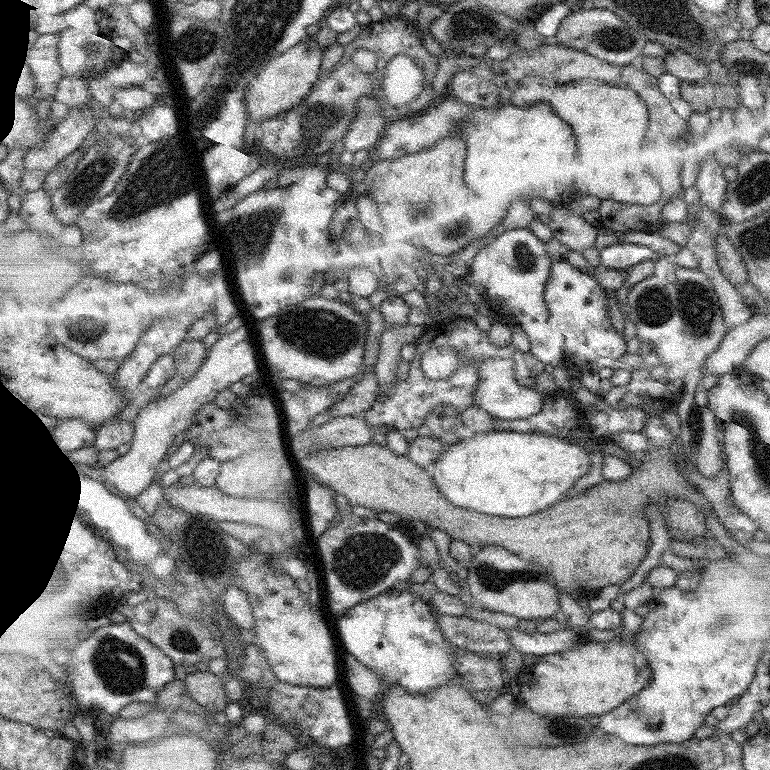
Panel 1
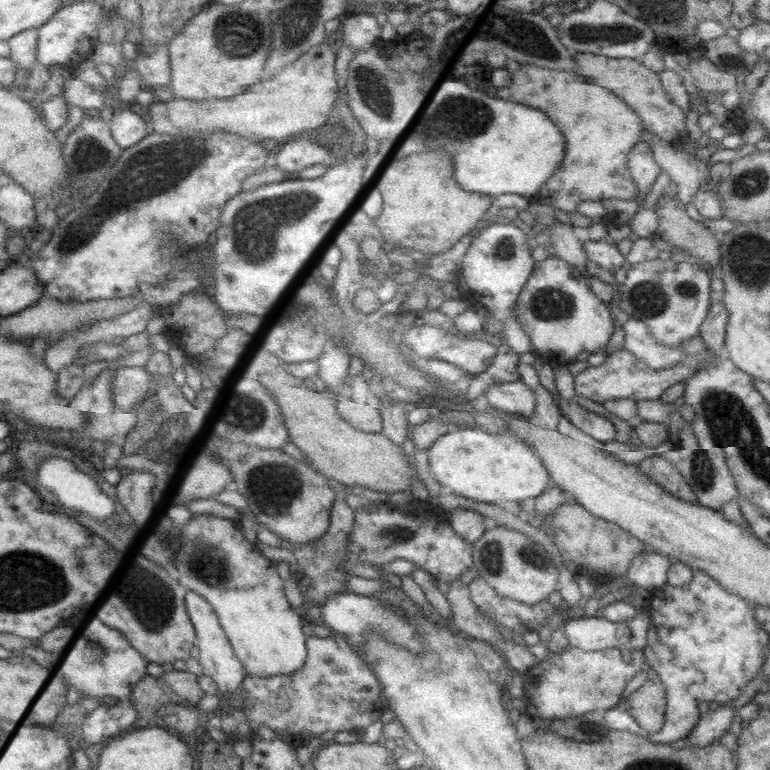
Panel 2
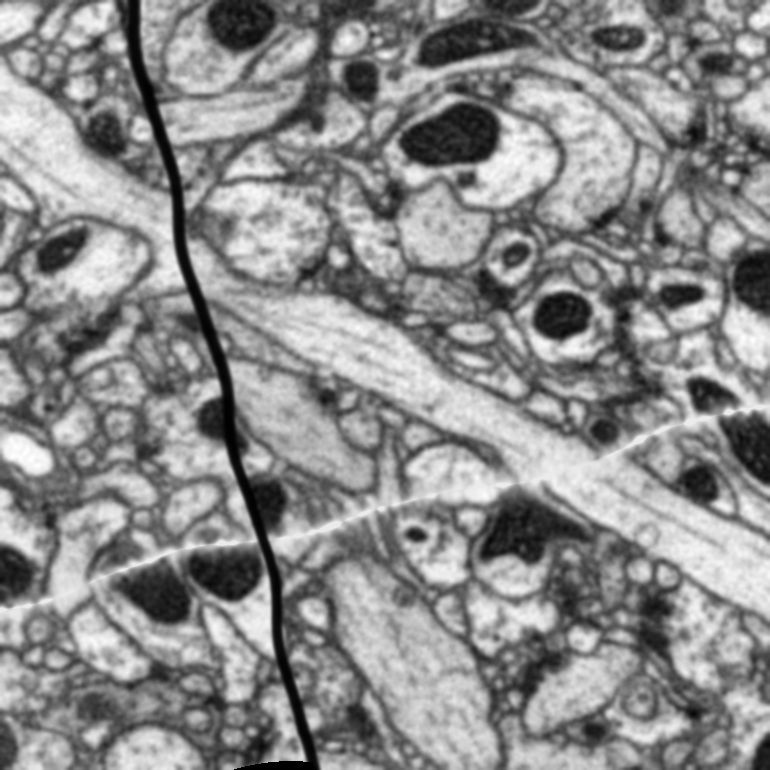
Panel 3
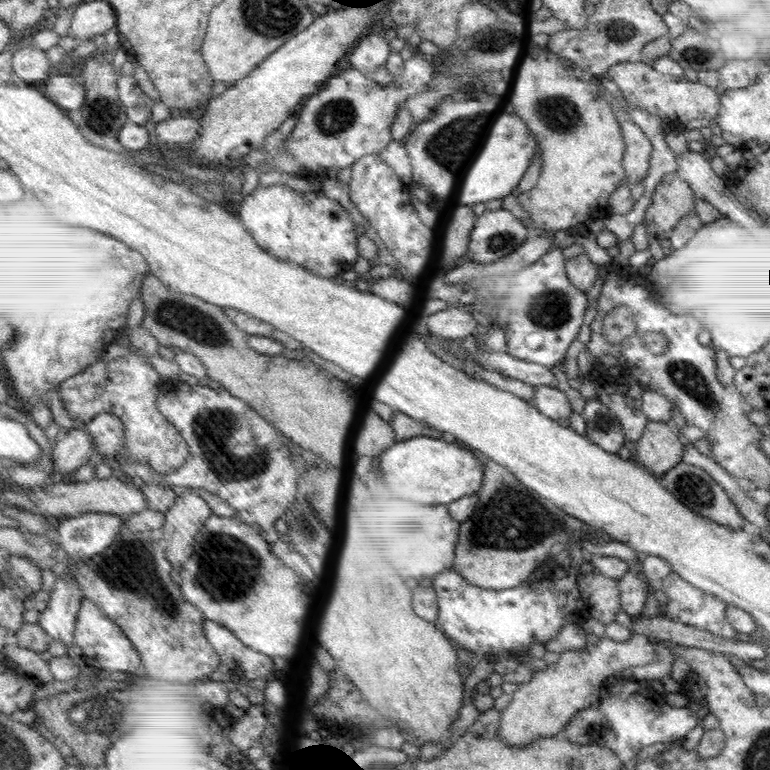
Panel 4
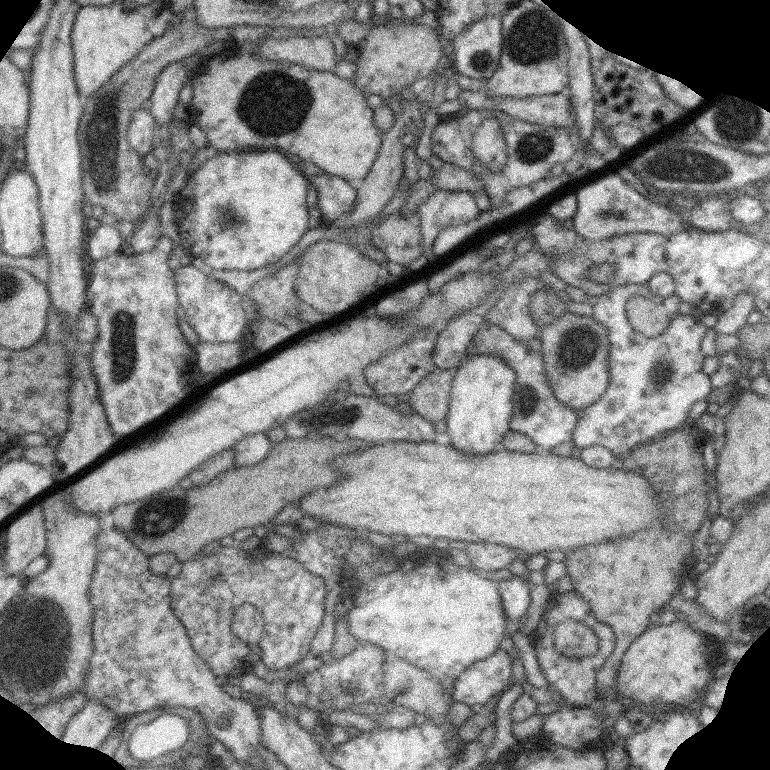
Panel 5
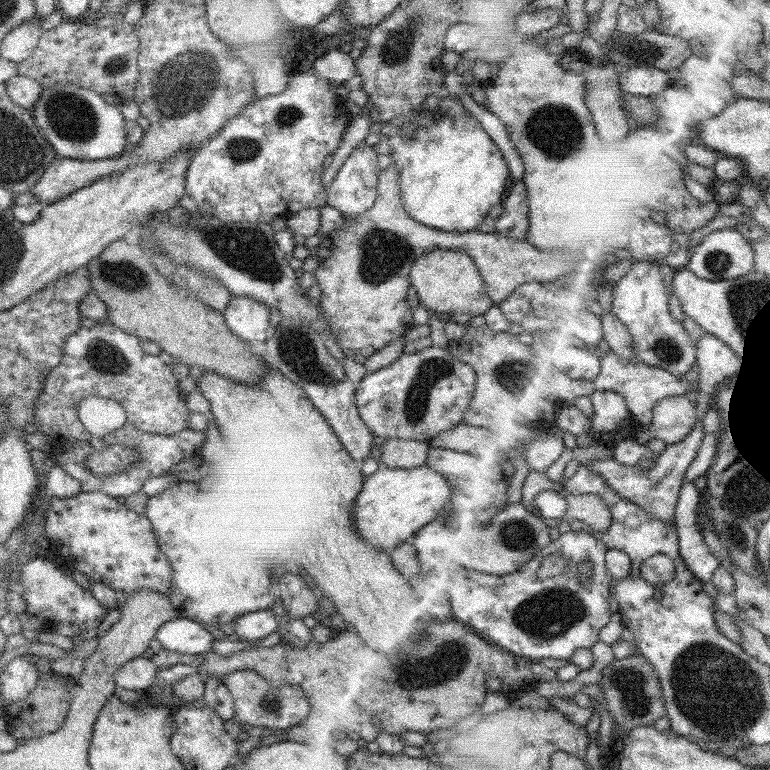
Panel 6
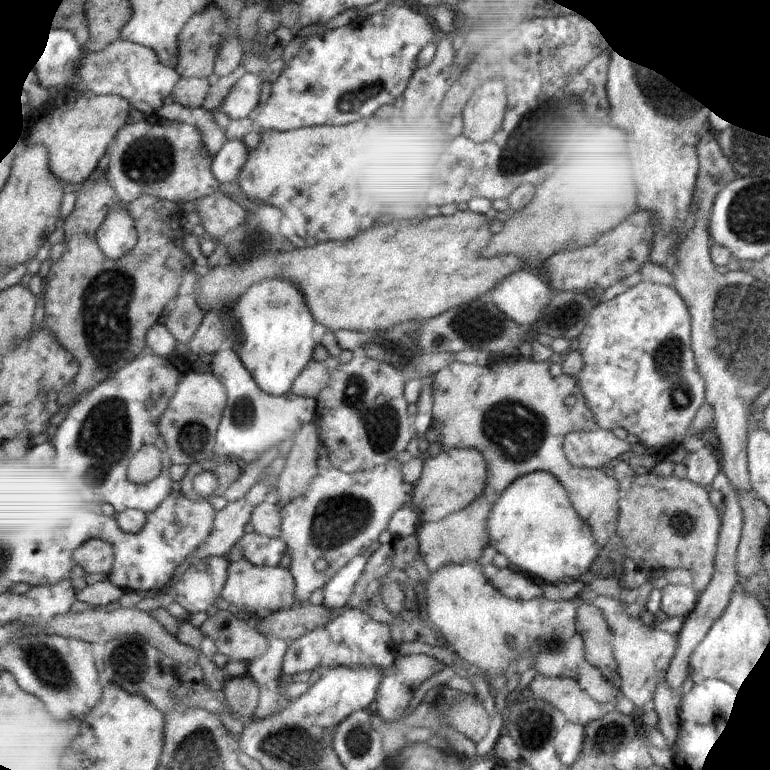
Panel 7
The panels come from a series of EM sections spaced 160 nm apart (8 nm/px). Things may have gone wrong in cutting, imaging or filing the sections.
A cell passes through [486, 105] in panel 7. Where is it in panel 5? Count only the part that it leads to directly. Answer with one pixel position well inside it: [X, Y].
[249, 624]

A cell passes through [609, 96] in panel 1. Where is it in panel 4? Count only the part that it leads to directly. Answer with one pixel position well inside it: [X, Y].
[559, 102]

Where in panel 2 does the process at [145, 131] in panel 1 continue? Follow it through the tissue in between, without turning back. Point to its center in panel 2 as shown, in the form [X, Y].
[128, 129]

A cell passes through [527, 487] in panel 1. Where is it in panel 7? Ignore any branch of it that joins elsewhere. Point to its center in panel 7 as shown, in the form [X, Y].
[269, 325]

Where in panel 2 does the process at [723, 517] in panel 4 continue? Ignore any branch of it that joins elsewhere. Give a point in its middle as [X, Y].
[703, 465]

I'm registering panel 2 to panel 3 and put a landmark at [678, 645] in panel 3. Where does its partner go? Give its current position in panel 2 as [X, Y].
[685, 645]

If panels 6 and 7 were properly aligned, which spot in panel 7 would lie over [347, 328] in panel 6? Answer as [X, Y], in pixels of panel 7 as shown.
[456, 378]

